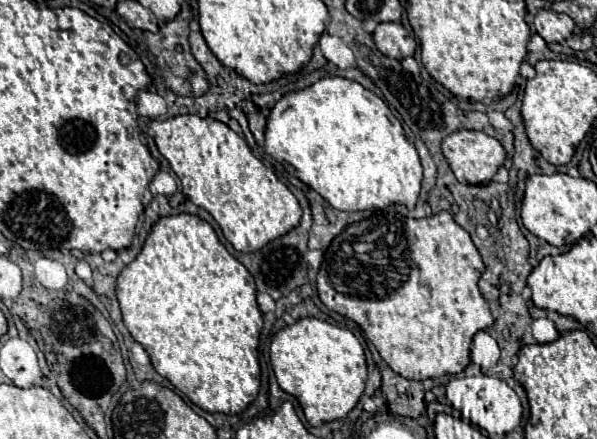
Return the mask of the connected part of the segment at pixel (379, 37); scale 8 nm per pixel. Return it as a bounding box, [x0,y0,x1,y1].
[373,22,417,60]

